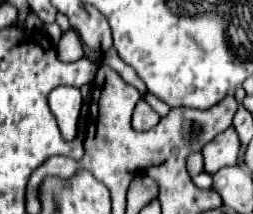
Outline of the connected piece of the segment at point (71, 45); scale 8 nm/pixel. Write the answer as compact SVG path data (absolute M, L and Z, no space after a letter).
M71 27L64 33L56 45L58 58L63 62L75 62L84 57L81 40Z

